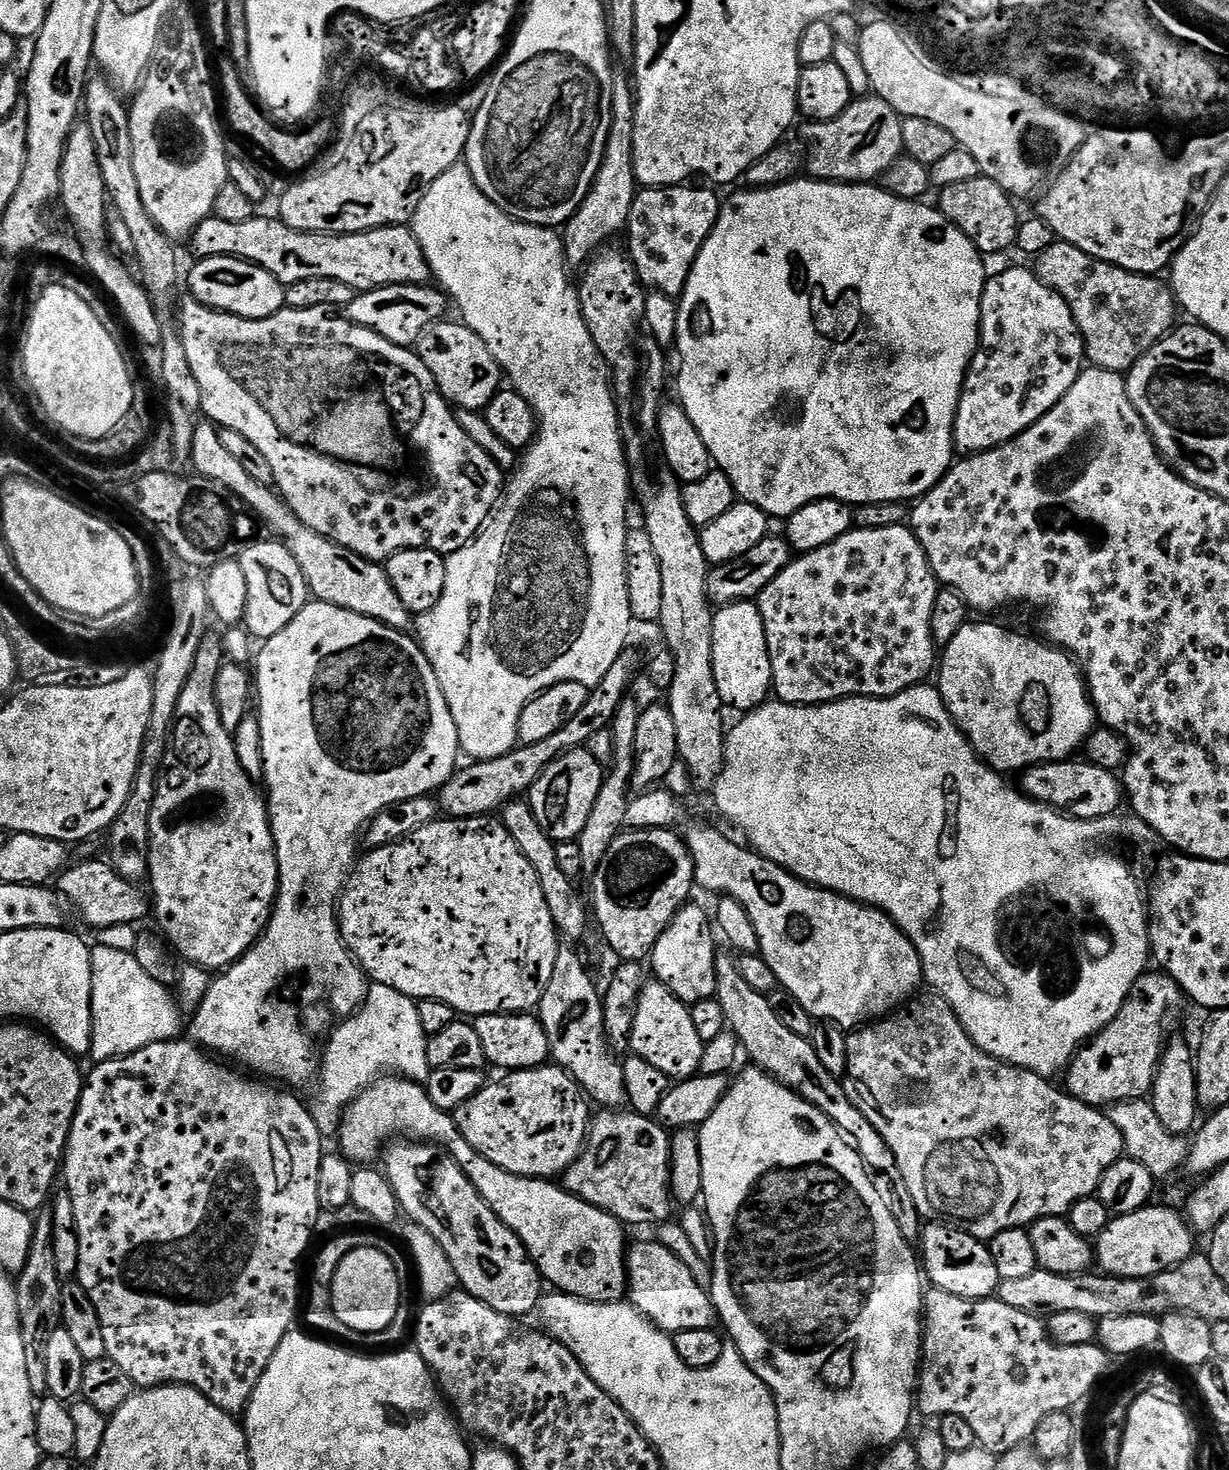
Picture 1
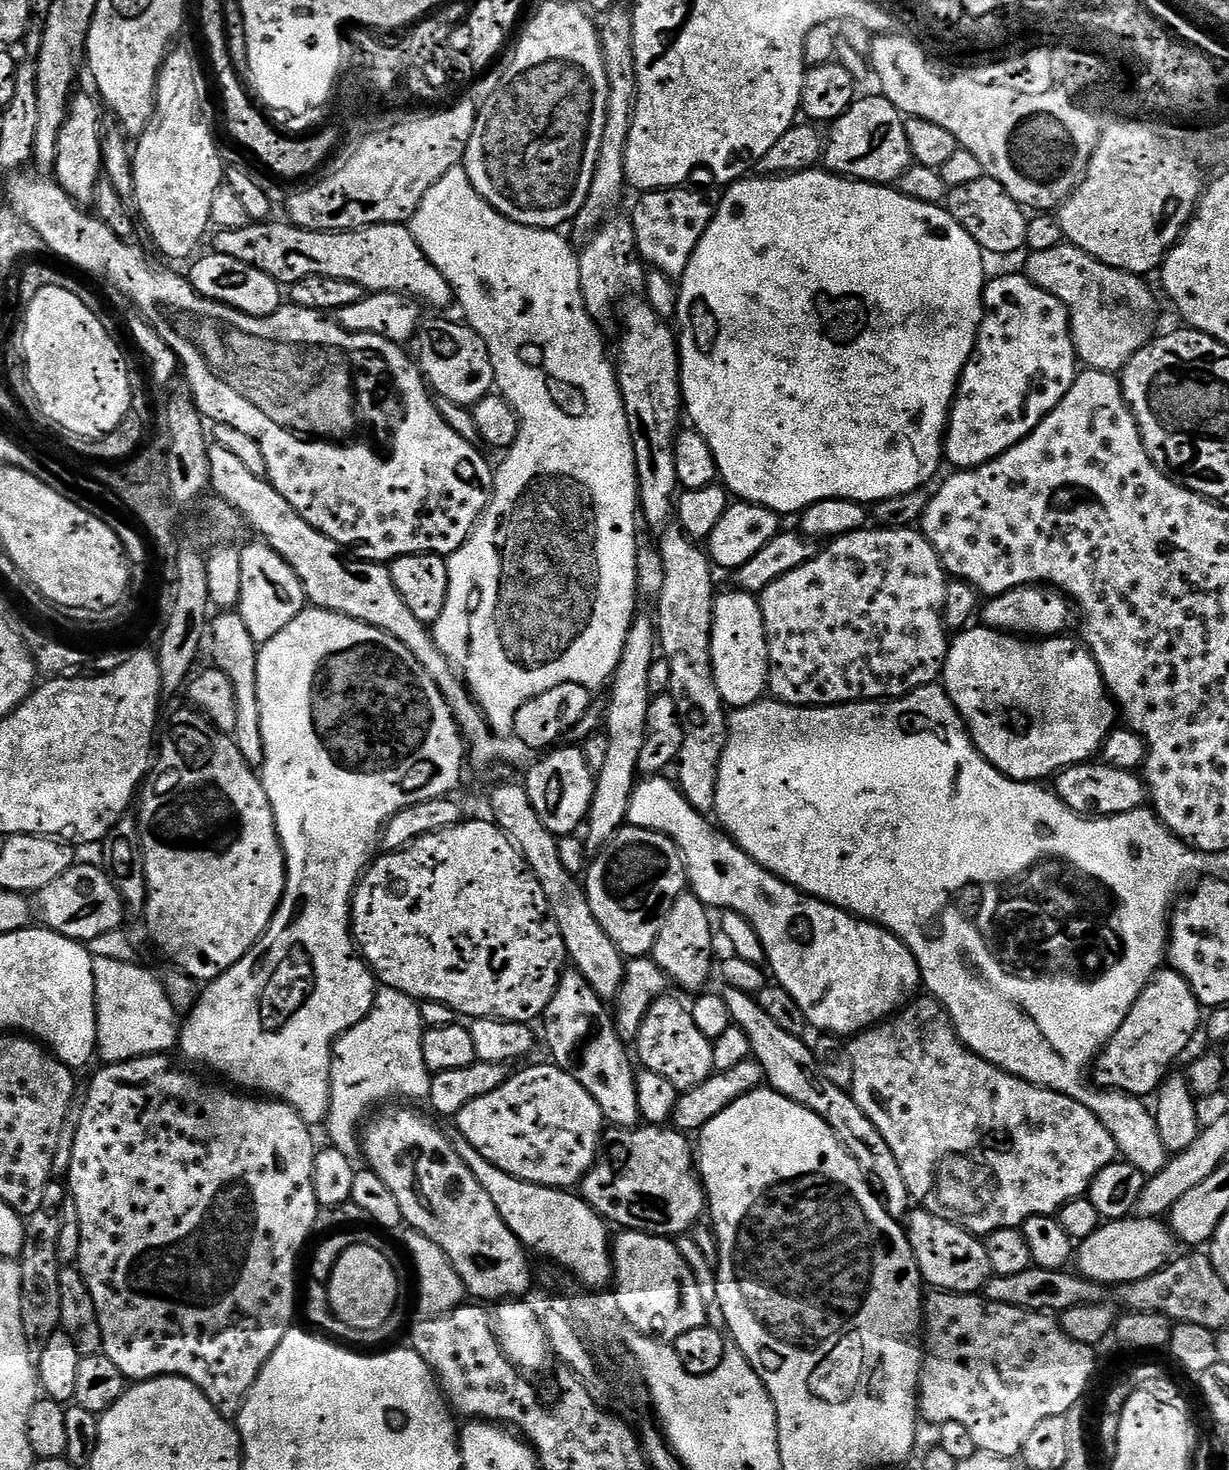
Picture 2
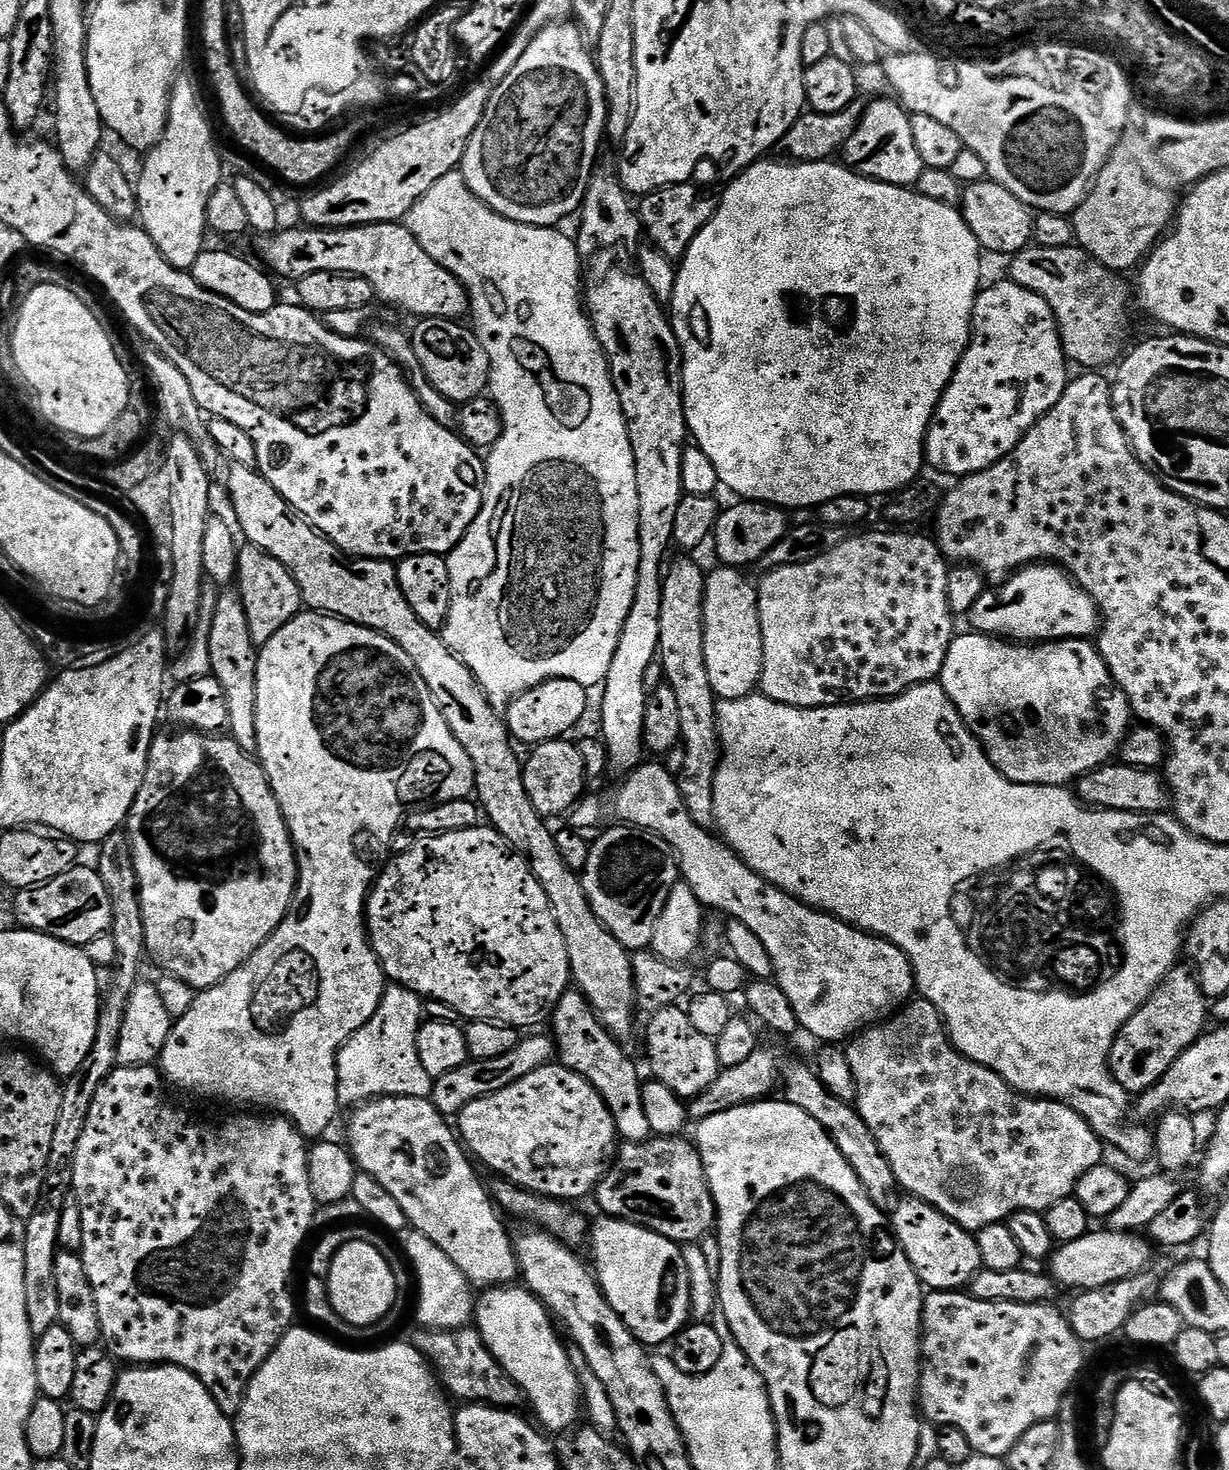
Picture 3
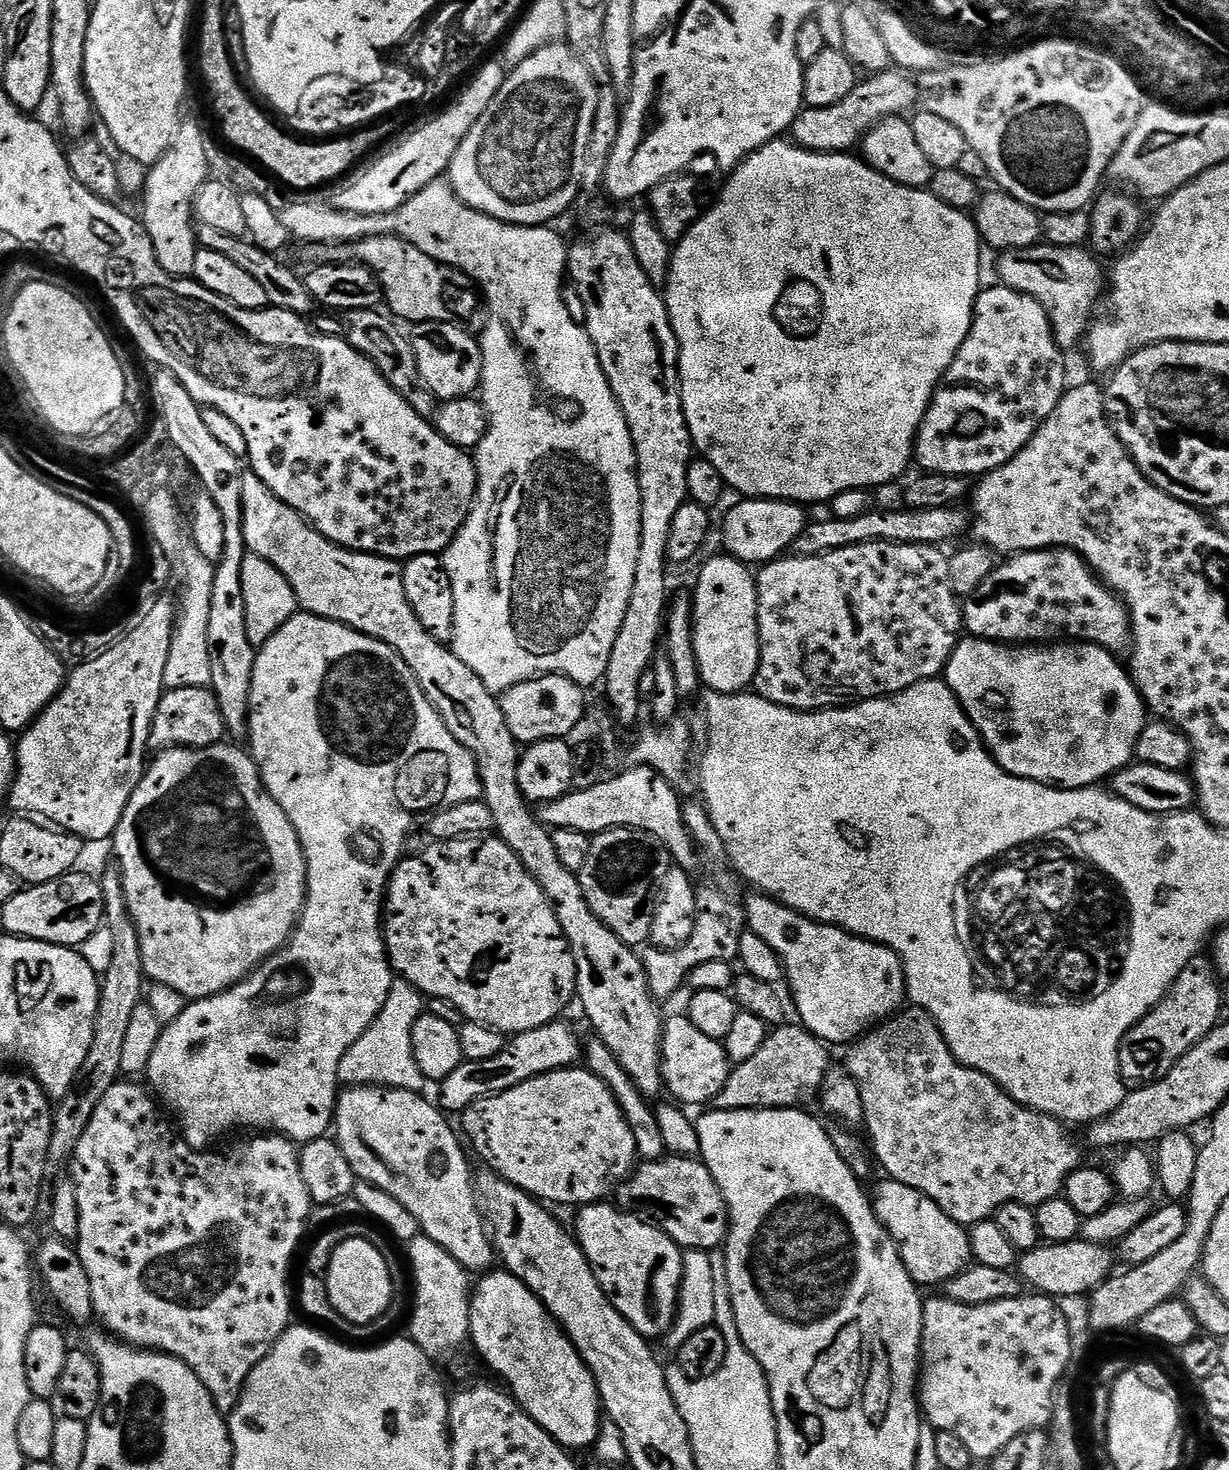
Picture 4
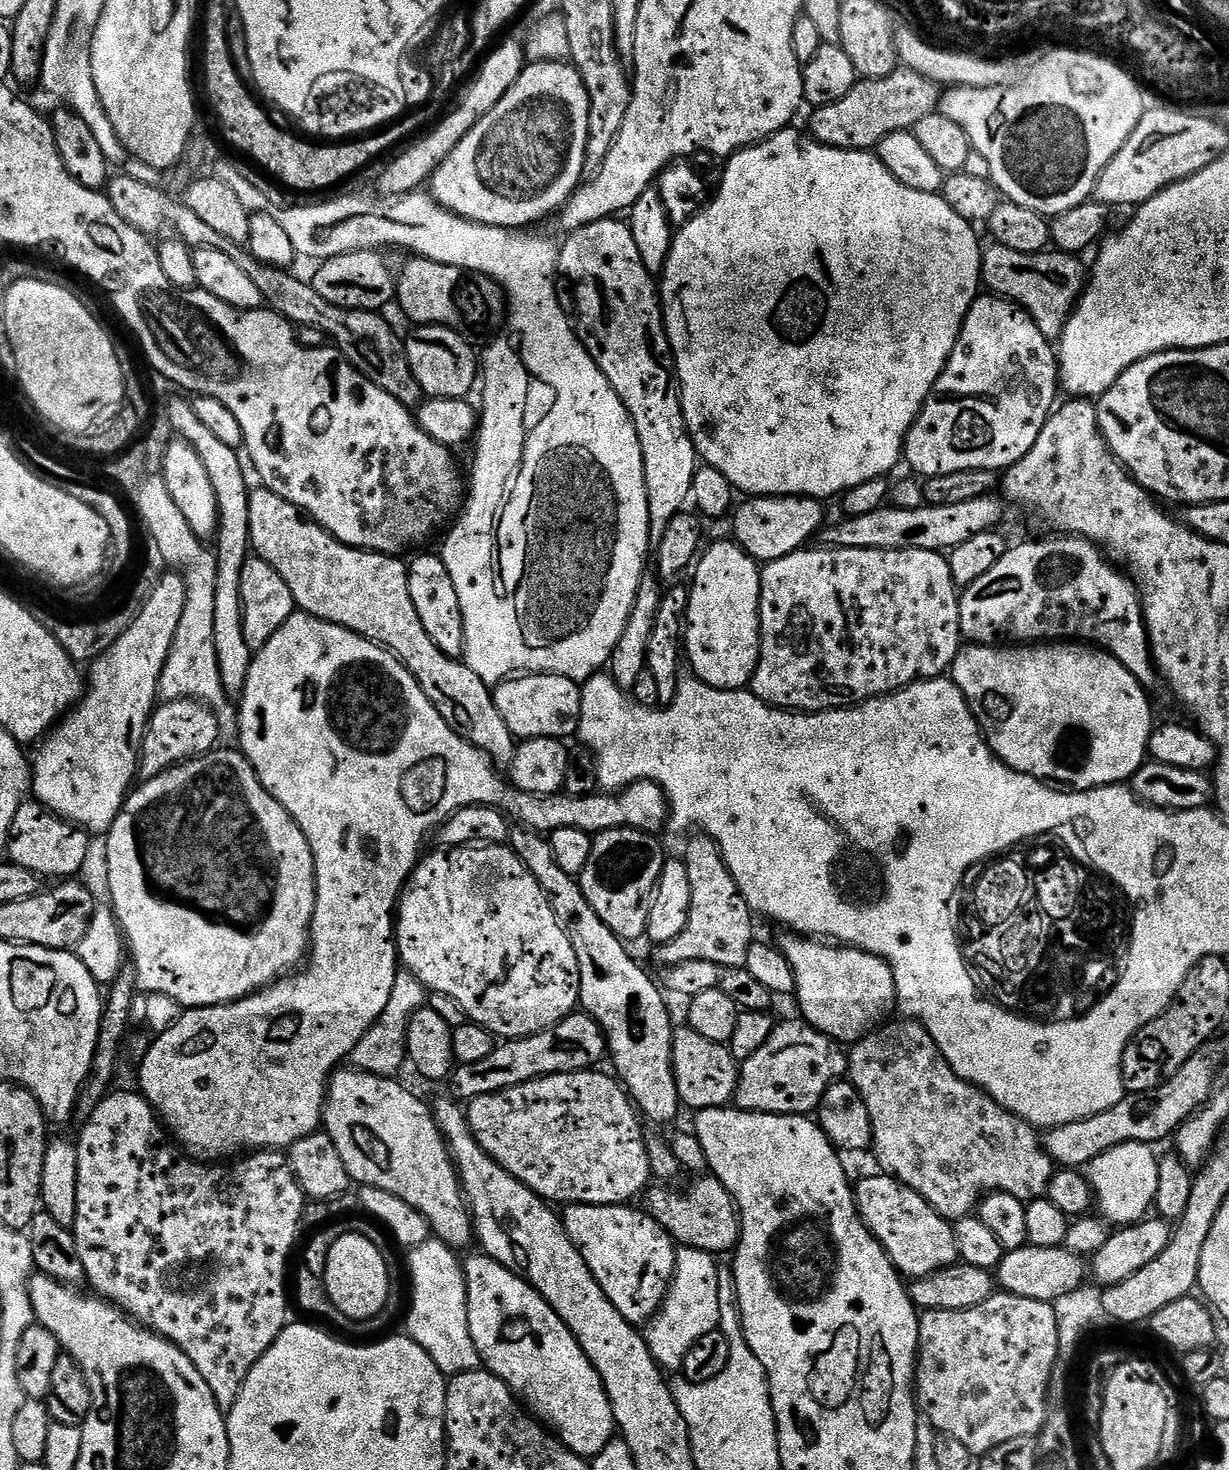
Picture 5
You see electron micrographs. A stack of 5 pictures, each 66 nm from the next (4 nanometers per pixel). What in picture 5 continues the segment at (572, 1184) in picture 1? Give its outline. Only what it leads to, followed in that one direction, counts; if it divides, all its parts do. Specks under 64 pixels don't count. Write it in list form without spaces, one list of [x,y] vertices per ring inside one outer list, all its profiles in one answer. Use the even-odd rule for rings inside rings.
[[[711,1174],[693,1180],[696,1181],[689,1192],[675,1192],[677,1189],[672,1186],[649,1187],[646,1192],[647,1211],[667,1230],[677,1245],[713,1254],[731,1253],[740,1240],[740,1209],[736,1207],[736,1199]]]

